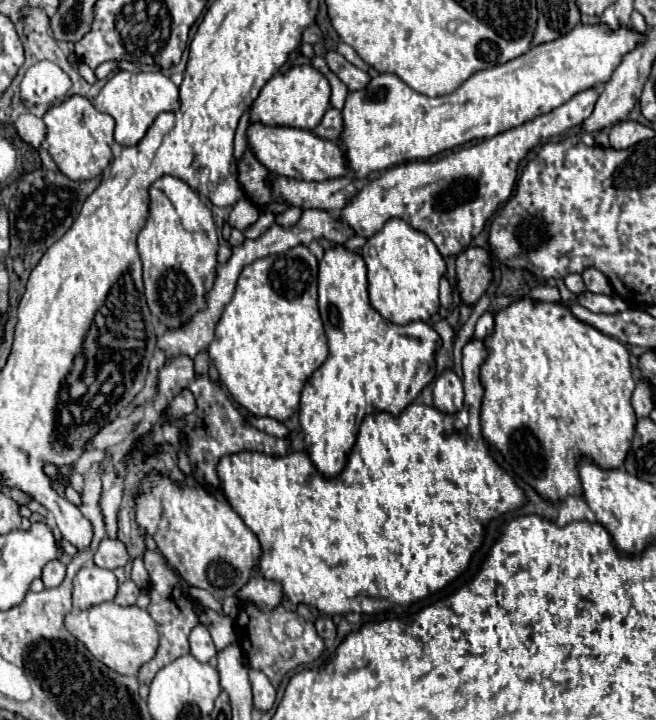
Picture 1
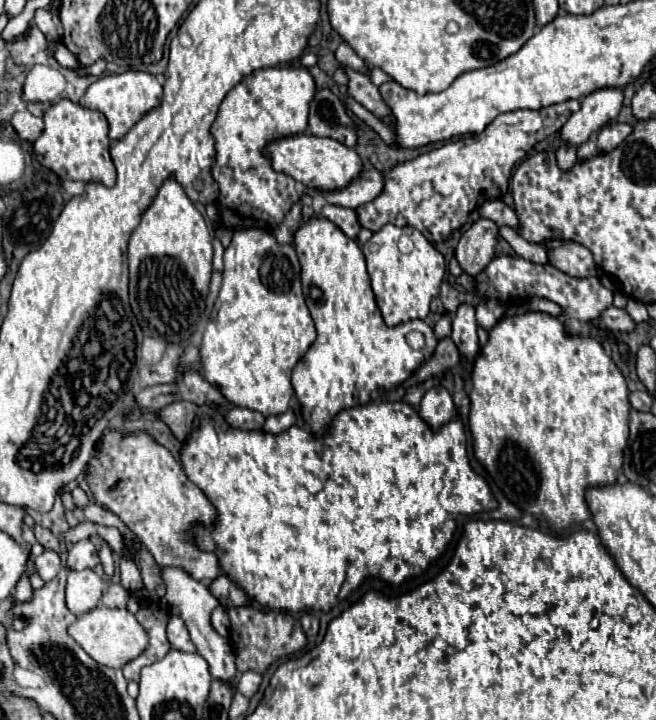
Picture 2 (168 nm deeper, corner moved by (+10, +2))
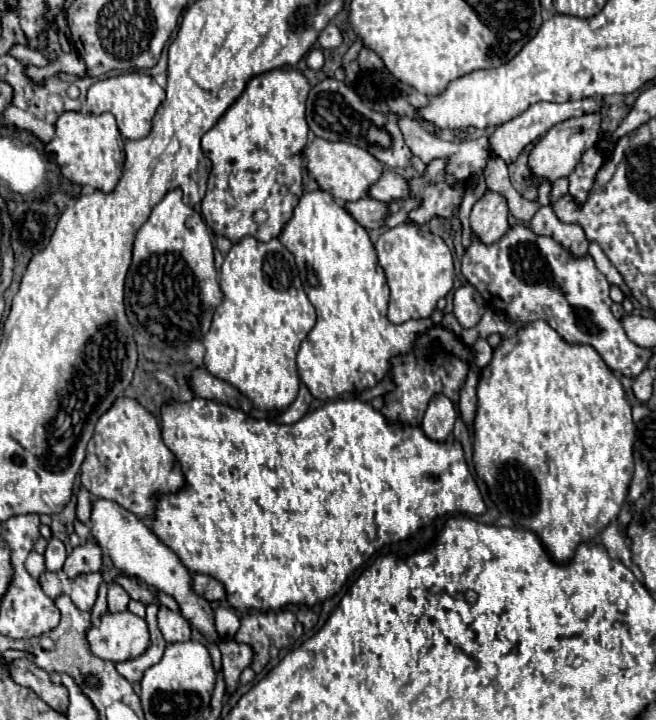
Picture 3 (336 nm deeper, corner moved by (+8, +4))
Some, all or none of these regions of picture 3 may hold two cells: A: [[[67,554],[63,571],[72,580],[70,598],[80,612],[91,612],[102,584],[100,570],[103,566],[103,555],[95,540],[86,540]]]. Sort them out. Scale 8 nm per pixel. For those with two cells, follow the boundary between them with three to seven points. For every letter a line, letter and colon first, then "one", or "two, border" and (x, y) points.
A: two, border (99, 572), (85, 572), (77, 575), (73, 580)

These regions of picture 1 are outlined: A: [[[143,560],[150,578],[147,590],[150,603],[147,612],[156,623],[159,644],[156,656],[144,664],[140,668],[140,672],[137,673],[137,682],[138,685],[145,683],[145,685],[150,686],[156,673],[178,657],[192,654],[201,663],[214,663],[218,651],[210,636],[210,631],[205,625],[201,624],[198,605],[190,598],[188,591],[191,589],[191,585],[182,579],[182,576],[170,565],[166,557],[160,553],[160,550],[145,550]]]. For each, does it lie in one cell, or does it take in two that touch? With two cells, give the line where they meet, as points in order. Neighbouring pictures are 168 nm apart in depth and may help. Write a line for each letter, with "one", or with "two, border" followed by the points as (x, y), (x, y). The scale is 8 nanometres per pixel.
A: two, border (201, 624), (198, 624), (189, 633), (188, 642), (191, 653)

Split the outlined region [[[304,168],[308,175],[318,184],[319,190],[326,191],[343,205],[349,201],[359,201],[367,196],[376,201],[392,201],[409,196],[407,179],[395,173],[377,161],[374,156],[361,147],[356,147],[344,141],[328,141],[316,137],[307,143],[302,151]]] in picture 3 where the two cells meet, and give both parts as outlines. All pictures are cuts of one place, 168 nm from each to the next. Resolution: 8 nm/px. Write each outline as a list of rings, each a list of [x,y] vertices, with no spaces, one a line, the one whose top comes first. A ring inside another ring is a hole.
[[[316,137],[311,143],[307,143],[302,156],[304,168],[310,178],[316,181],[319,190],[329,193],[341,205],[349,201],[365,199],[370,185],[380,178],[386,168],[371,153],[361,147],[344,143],[344,141],[328,141],[322,137]]]
[[[385,168],[380,178],[370,185],[367,197],[376,201],[392,201],[409,196],[407,179],[395,173],[391,168]]]

